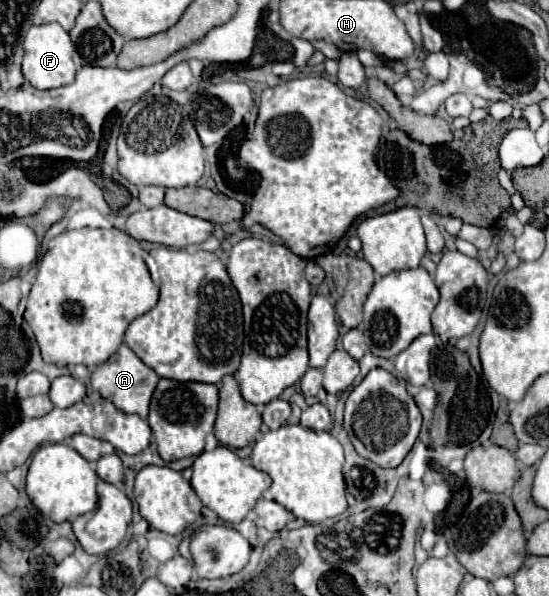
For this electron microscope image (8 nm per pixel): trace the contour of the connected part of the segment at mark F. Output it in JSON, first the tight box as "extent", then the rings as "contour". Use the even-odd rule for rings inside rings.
{"extent":[23,23,75,89],"contour":[[[43,23],[35,25],[27,31],[23,41],[25,57],[23,57],[23,77],[37,89],[55,89],[61,85],[67,85],[75,77],[75,63],[73,63],[73,43],[69,39],[69,33],[55,23]]]}

